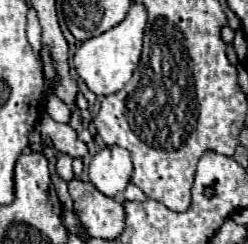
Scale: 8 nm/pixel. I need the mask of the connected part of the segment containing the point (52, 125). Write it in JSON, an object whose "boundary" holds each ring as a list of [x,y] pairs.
{"boundary":[[[41,114],[39,132],[45,138],[51,138],[53,148],[61,154],[69,154],[73,158],[83,158],[87,154],[87,146],[77,138],[77,132],[69,124],[55,122],[49,114]]]}

